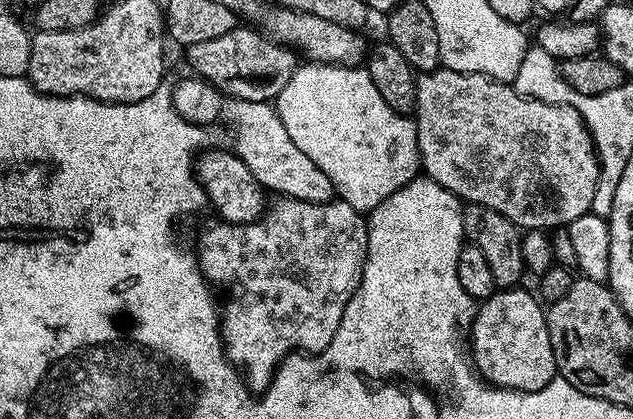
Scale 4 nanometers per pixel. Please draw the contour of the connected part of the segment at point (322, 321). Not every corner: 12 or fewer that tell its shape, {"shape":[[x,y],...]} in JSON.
{"shape":[[278,197],[198,237],[251,390],[332,343],[368,221]]}

